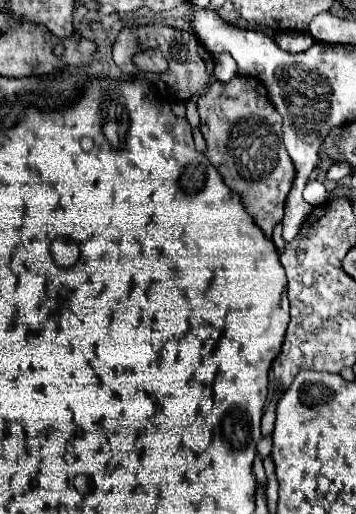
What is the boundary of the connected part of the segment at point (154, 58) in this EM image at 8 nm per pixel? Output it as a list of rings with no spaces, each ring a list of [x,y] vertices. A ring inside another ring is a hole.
[[[146,49],[142,53],[138,53],[134,57],[134,63],[138,65],[140,71],[154,71],[154,73],[162,73],[168,69],[168,63],[166,59],[162,57],[160,51],[154,51],[154,49]]]

